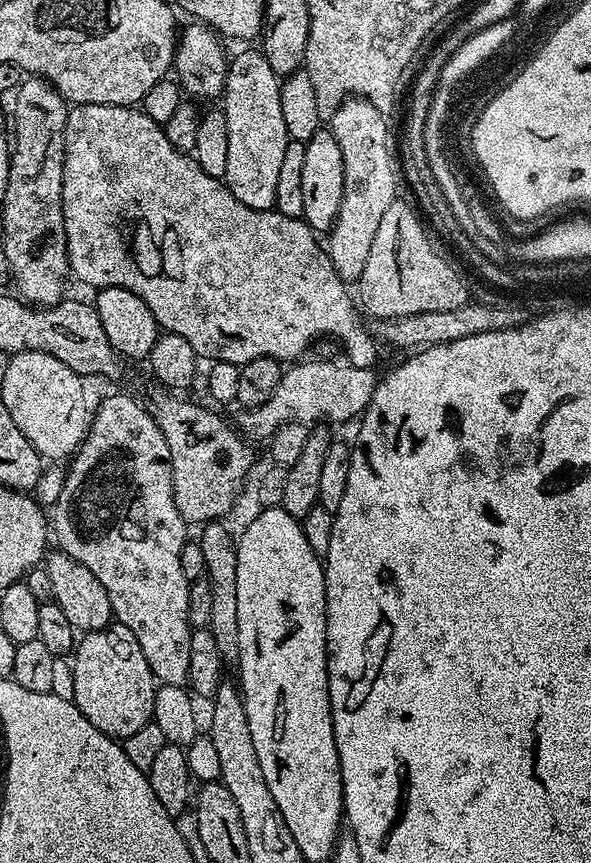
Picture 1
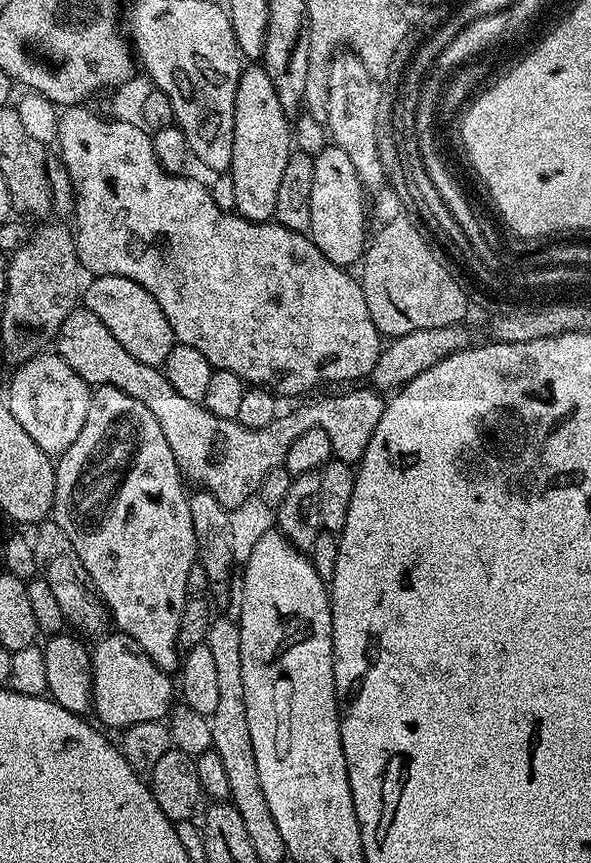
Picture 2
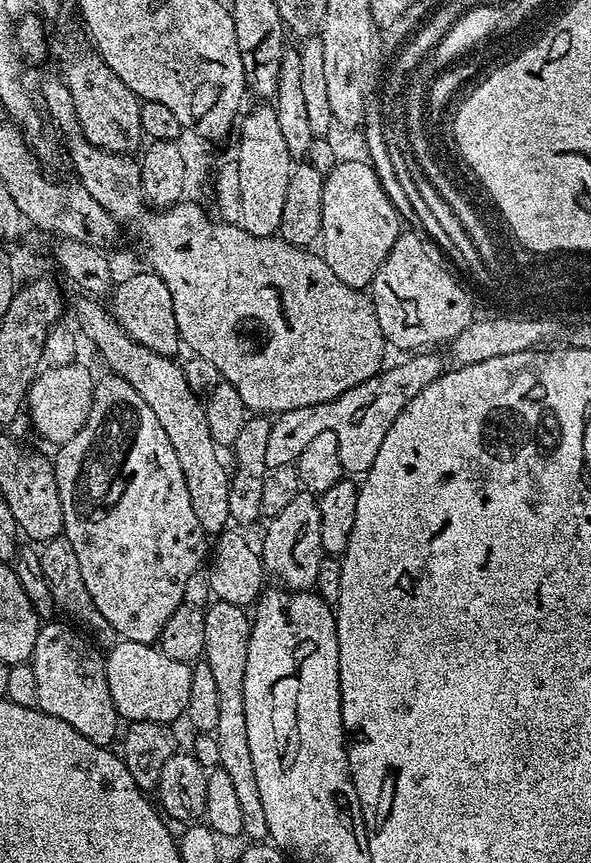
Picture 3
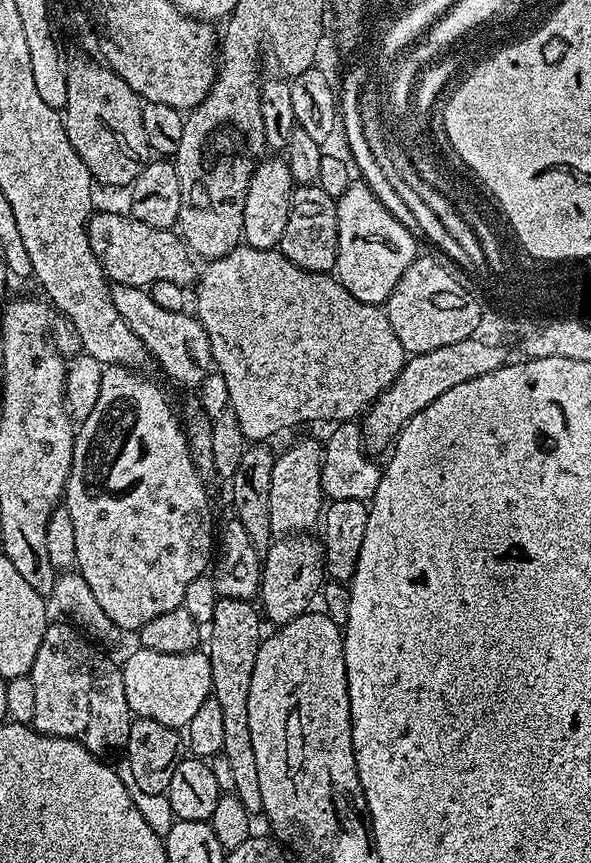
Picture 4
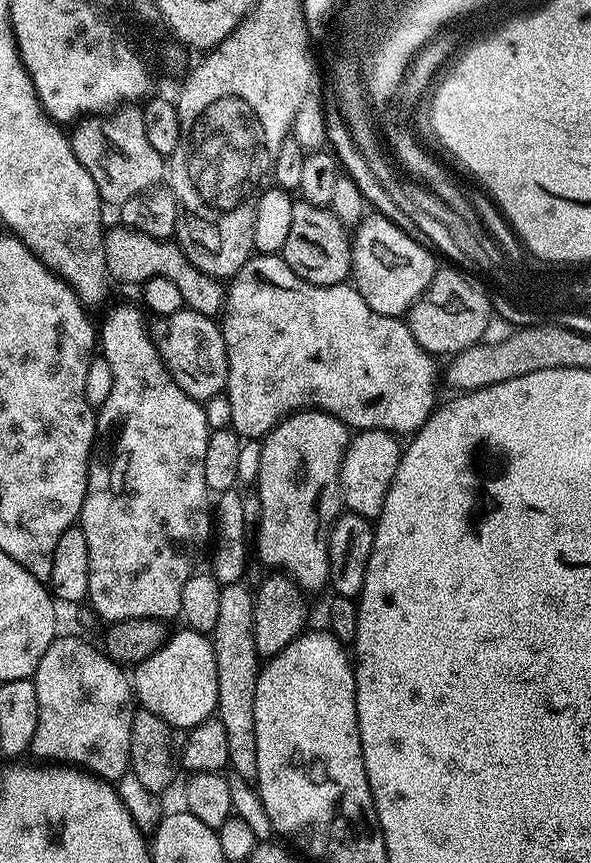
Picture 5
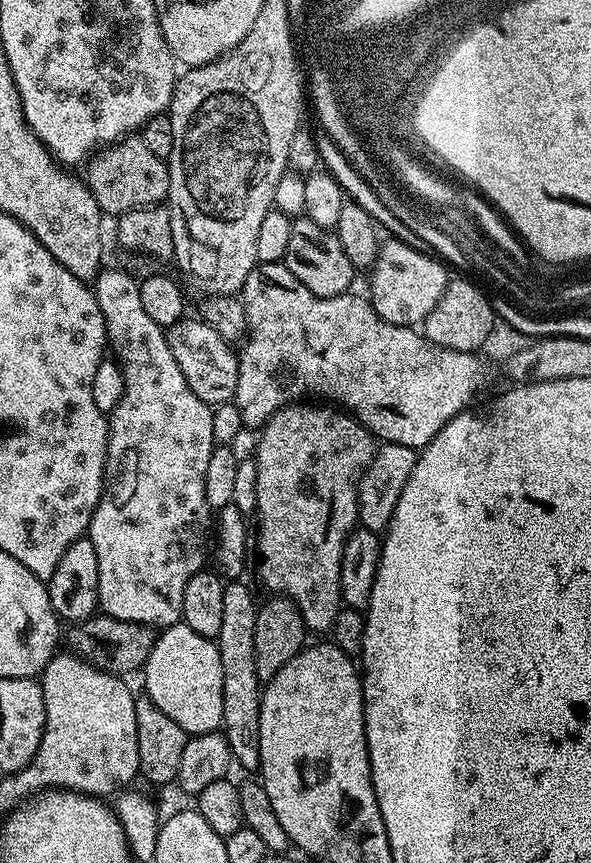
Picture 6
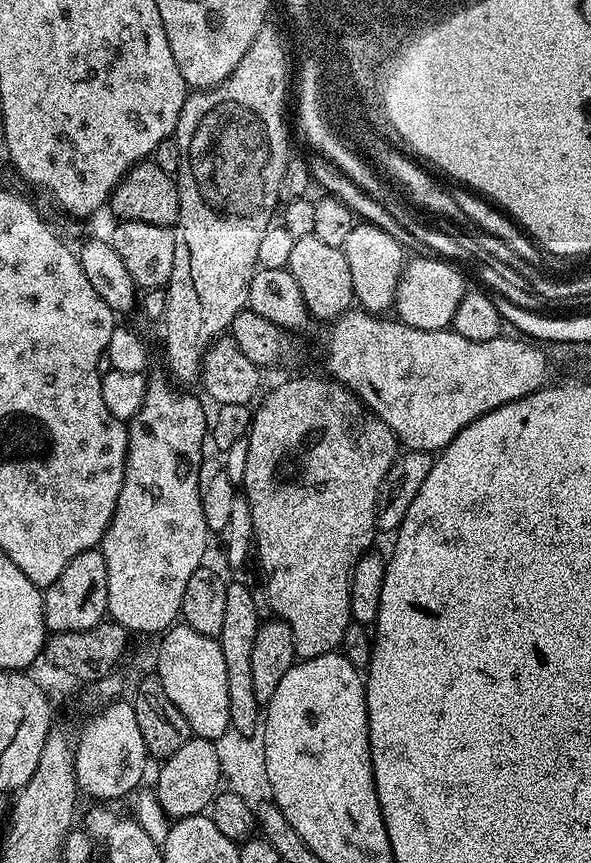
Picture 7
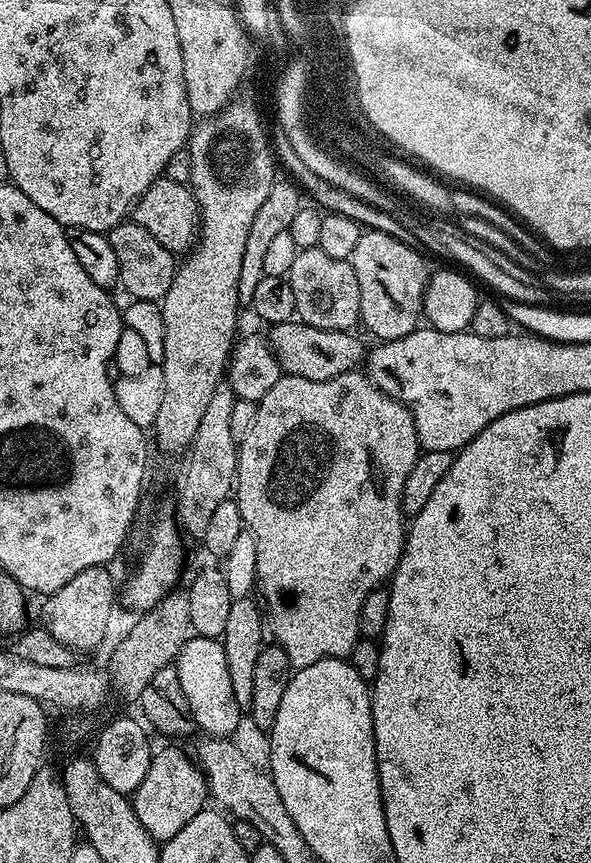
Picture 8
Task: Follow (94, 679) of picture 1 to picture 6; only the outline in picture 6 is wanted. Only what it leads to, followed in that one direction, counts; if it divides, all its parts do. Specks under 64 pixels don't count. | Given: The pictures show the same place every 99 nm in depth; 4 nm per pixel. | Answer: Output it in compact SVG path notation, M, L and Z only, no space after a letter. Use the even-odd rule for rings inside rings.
M171 624L157 635L144 663L142 677L147 699L162 710L173 722L178 722L189 736L215 732L223 725L222 658L215 639L194 634L190 626Z

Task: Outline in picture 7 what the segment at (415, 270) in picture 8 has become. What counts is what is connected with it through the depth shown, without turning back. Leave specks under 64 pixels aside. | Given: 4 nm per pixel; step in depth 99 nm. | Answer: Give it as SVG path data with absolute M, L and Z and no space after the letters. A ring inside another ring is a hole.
M365 222L353 223L343 246L347 265L350 266L355 303L365 312L384 314L396 303L396 287L404 272L406 253L390 234L376 225Z

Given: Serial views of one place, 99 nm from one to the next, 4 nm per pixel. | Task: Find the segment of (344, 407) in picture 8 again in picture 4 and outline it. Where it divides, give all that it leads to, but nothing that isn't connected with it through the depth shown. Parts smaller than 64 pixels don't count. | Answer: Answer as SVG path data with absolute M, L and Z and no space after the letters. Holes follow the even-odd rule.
M300 440L273 462L270 483L270 526L276 534L304 534L317 527L326 504L320 477L322 444L316 440Z

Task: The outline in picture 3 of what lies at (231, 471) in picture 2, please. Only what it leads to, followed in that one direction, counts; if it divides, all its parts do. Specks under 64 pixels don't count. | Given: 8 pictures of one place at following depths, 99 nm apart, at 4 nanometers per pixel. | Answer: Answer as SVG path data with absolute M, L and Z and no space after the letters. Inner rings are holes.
M420 350L409 360L396 364L393 368L385 367L375 372L366 382L358 382L346 394L337 400L322 402L318 406L302 406L298 410L286 410L272 420L272 433L269 440L268 467L281 468L287 464L295 465L296 459L306 450L306 446L322 430L330 430L338 438L338 458L342 462L345 473L363 474L374 466L374 458L382 447L390 426L394 426L394 418L402 414L402 410L430 382L434 382L446 370L444 360L436 350Z

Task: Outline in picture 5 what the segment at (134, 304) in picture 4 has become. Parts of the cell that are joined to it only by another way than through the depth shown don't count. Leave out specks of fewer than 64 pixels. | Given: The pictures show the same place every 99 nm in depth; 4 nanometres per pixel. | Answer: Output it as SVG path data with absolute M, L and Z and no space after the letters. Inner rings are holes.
M185 306L169 316L157 316L151 321L150 335L166 370L198 401L221 395L228 386L228 359L220 324L213 317L203 316Z

